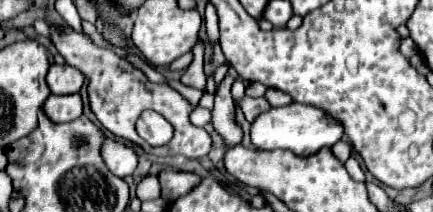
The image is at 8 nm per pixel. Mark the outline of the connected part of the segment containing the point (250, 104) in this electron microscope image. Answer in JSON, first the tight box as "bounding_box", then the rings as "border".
{"bounding_box":[236,97,270,123],"border":[[[242,97],[240,101],[236,101],[238,105],[240,105],[240,109],[244,111],[244,115],[246,115],[246,119],[252,123],[260,113],[264,113],[264,111],[268,111],[270,109],[270,105],[268,105],[268,101],[264,99],[264,97],[260,97],[260,99],[252,99],[252,97]]]}

